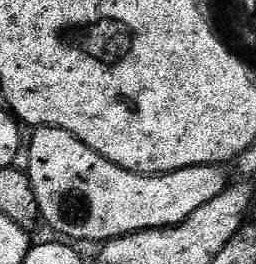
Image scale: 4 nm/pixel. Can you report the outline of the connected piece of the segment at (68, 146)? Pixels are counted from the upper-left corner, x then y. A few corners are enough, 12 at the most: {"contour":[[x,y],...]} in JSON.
{"contour":[[39,127],[25,171],[60,238],[172,229],[229,184],[223,165],[118,169]]}

